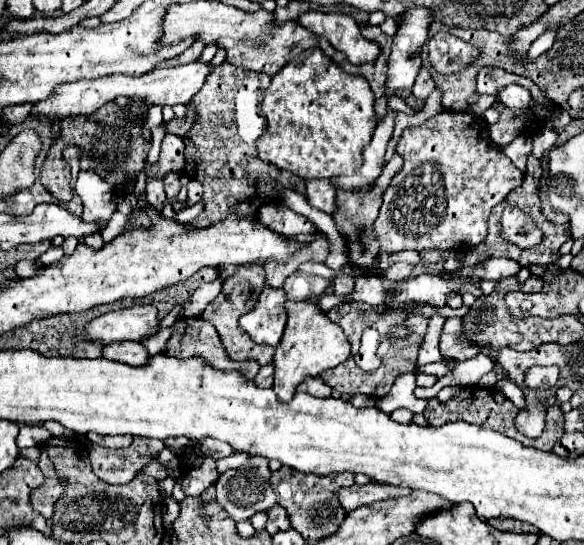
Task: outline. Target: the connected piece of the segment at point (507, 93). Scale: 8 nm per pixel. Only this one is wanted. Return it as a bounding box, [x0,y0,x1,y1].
[497,84,531,108]

